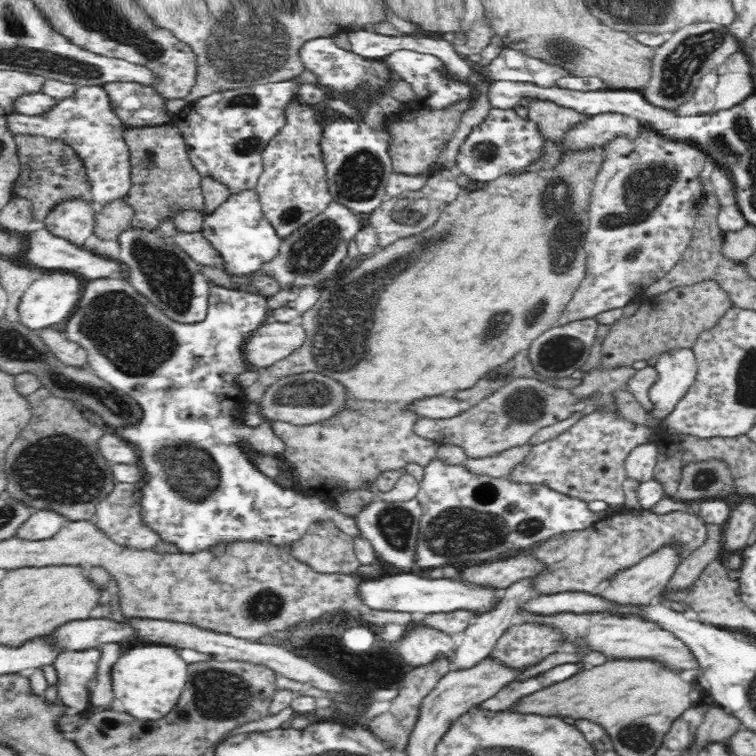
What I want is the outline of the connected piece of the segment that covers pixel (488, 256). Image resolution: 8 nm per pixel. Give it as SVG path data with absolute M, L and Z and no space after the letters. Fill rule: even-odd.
M598 148L585 153L566 153L564 162L552 170L524 172L520 176L500 176L497 180L484 184L484 188L478 188L472 192L463 189L456 200L444 208L431 228L382 247L377 253L363 257L354 266L340 267L338 275L324 283L321 287L324 290L321 290L322 295L316 306L305 312L298 321L305 328L307 335L303 346L290 356L280 359L276 364L258 370L256 382L244 389L247 398L253 402L258 401L266 389L276 381L290 375L308 372L326 374L338 380L346 388L348 410L344 410L340 416L332 420L318 422L312 426L292 426L292 424L274 422L278 426L276 436L280 436L280 440L284 440L286 444L286 450L282 454L284 458L280 459L288 460L292 464L294 472L288 473L294 480L294 490L297 493L305 497L322 496L322 492L332 492L332 488L338 488L338 486L342 490L350 490L350 488L370 490L383 472L398 470L404 472L404 468L409 464L425 467L437 458L428 454L430 446L434 446L434 443L428 442L428 446L416 446L420 442L420 438L412 428L412 424L416 422L414 418L416 414L408 412L406 406L418 398L456 396L466 405L475 406L492 391L504 386L505 379L510 375L542 379L533 370L528 353L518 352L516 356L504 356L504 344L500 344L500 332L504 332L504 316L510 314L514 316L514 322L520 322L528 318L528 312L536 312L536 308L544 304L544 308L540 308L540 316L544 316L544 324L540 324L540 320L536 320L536 324L524 324L524 328L528 328L528 340L532 340L532 336L539 337L545 330L557 324L569 300L572 300L573 292L580 288L580 283L586 275L584 236L589 228L588 211L592 189L604 159L604 152ZM406 258L410 260L414 258L412 266L392 278L392 272L396 272L396 264L400 264L400 260L404 262ZM416 318L424 320L422 330ZM342 350L348 352L346 356L350 356L350 362L334 362ZM320 364L334 364L334 366L338 364L338 366L336 370L328 372ZM424 368L426 368L426 376L430 374L438 378L420 378L424 376Z

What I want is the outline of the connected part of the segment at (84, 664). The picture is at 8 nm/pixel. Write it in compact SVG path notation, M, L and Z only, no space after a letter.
M98 649L80 652L64 652L64 654L57 656L53 668L56 670L58 678L58 683L56 684L58 698L62 700L64 709L80 713L87 708L90 692L86 689L86 682L97 676L100 658L102 658L102 653L100 653Z

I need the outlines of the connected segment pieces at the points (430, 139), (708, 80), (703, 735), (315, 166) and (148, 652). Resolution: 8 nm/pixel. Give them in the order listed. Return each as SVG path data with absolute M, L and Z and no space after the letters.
M470 97L453 102L442 110L422 108L414 114L404 116L404 118L394 118L388 124L388 135L390 135L388 154L394 173L422 175L425 172L437 173L443 170L441 165L437 165L437 156L442 148L446 147L460 123L462 112L471 107L472 101L473 98Z
M712 71L700 79L698 88L692 98L681 107L675 108L678 116L700 116L710 114L716 106L715 88L717 87L720 71Z
M713 706L705 714L705 720L701 720L698 726L692 730L692 742L689 748L694 755L706 745L725 743L742 728L738 719L719 706Z
M298 95L287 105L284 110L286 124L278 131L278 134L266 145L262 153L264 174L258 180L255 191L259 194L259 204L264 211L265 218L270 220L272 227L276 229L276 235L284 238L294 234L296 230L305 228L318 214L324 212L328 205L333 203L328 187L328 173L324 165L323 155L320 155L321 124L315 119L318 106L313 106L298 99Z
M144 646L127 649L112 668L112 690L124 706L125 713L141 721L166 719L176 708L184 685L188 682L188 664L174 647Z

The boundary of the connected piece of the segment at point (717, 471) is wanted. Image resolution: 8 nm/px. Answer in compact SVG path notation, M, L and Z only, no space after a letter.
M700 461L683 468L682 478L677 491L672 498L675 501L689 502L691 500L723 499L735 492L734 479L724 461Z

